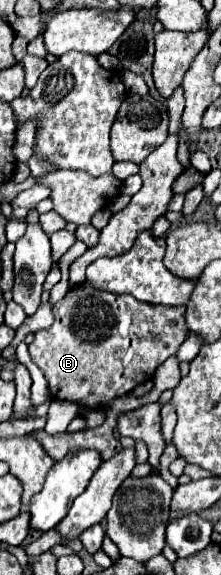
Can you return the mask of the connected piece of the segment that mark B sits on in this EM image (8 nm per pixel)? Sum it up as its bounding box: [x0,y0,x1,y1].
[29,285,187,409]

